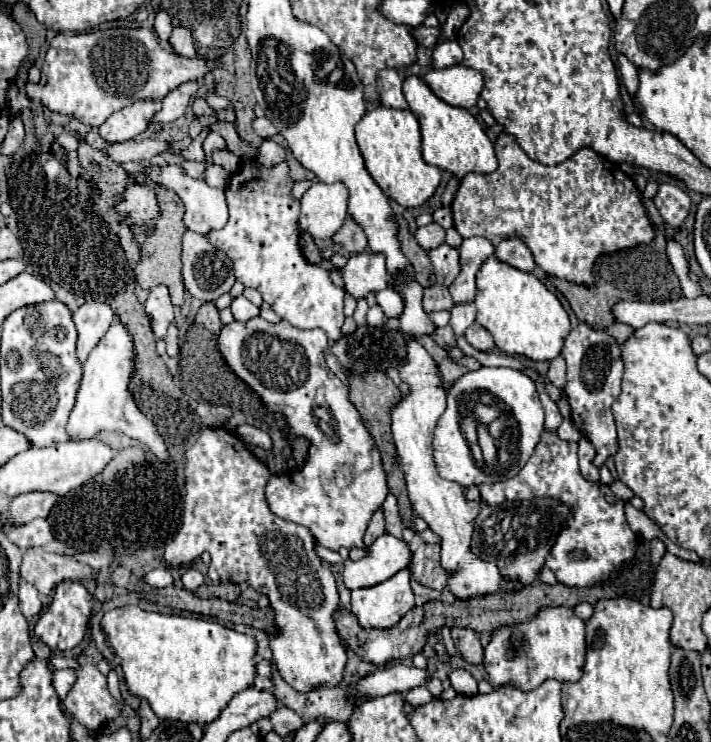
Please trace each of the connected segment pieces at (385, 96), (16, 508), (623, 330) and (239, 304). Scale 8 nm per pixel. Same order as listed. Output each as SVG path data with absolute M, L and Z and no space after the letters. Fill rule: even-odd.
M382 70L378 74L378 90L380 90L380 102L388 108L400 108L406 110L408 102L402 94L402 76L396 70Z
M26 492L12 500L8 516L14 524L26 524L40 516L46 518L56 500L58 496L54 492Z
M618 322L606 328L606 334L610 334L612 338L616 338L618 342L624 342L632 332L634 332L634 328L630 328L630 326L618 326Z
M244 296L234 298L230 304L230 310L232 310L236 320L250 320L250 318L256 318L260 314L260 308L254 306L250 300L246 300Z

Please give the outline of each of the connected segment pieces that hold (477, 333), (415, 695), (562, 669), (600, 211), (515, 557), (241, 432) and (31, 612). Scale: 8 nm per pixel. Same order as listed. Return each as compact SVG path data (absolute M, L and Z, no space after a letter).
M476 322L464 332L464 338L466 338L476 350L482 350L482 352L494 348L494 340L492 340L490 332L484 330L484 328L482 328L480 324L476 324Z
M418 686L418 688L408 690L408 692L404 694L404 700L406 700L408 704L412 704L412 706L422 706L422 704L426 704L426 702L432 700L432 694L428 692L426 686Z
M546 608L530 622L494 630L484 648L484 666L496 686L516 686L524 692L538 688L546 680L578 682L586 658L586 626L572 608Z
M500 134L494 144L498 168L486 176L466 176L454 196L452 216L454 228L466 240L472 236L482 236L498 246L502 240L520 238L532 252L534 262L546 272L558 278L578 282L578 284L594 284L592 266L598 254L608 254L624 248L632 248L636 244L646 244L654 238L654 228L644 212L640 192L632 178L624 174L616 166L616 180L606 170L600 154L590 148L580 148L566 162L558 166L546 166L530 160L522 148L514 142L512 136Z
M468 486L468 498L474 498L482 506L478 522L474 522L474 552L486 560L496 560L498 568L506 578L518 578L522 586L532 584L538 572L544 568L546 556L550 554L558 534L566 528L566 520L572 508L558 498L536 498L522 502L504 502L498 508L482 502L478 486Z
M242 424L242 426L238 426L238 436L240 436L246 444L258 446L258 448L262 448L262 450L272 450L272 440L270 440L270 436L268 436L266 432L262 432L260 428Z
M20 584L18 598L20 598L20 610L22 610L22 614L28 620L32 620L34 616L40 614L40 610L42 610L42 598L40 598L38 590L34 590L34 586Z

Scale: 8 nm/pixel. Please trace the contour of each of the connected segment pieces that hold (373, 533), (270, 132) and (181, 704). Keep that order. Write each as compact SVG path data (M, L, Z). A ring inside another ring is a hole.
M378 510L372 520L368 524L368 530L364 534L364 544L370 546L378 536L382 536L386 530L384 530L384 516L382 516L382 510Z
M254 118L252 128L254 128L254 134L260 138L272 138L276 134L276 128L268 118Z
M122 606L104 612L100 626L120 658L128 692L148 700L158 718L208 724L218 718L238 690L256 678L252 662L256 640L218 622Z

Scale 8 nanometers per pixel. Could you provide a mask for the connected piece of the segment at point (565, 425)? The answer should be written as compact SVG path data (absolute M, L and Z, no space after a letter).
M564 420L564 422L560 424L558 436L560 436L562 440L568 440L568 442L578 442L578 440L582 438L582 434L574 428L574 424L572 424L570 420Z

